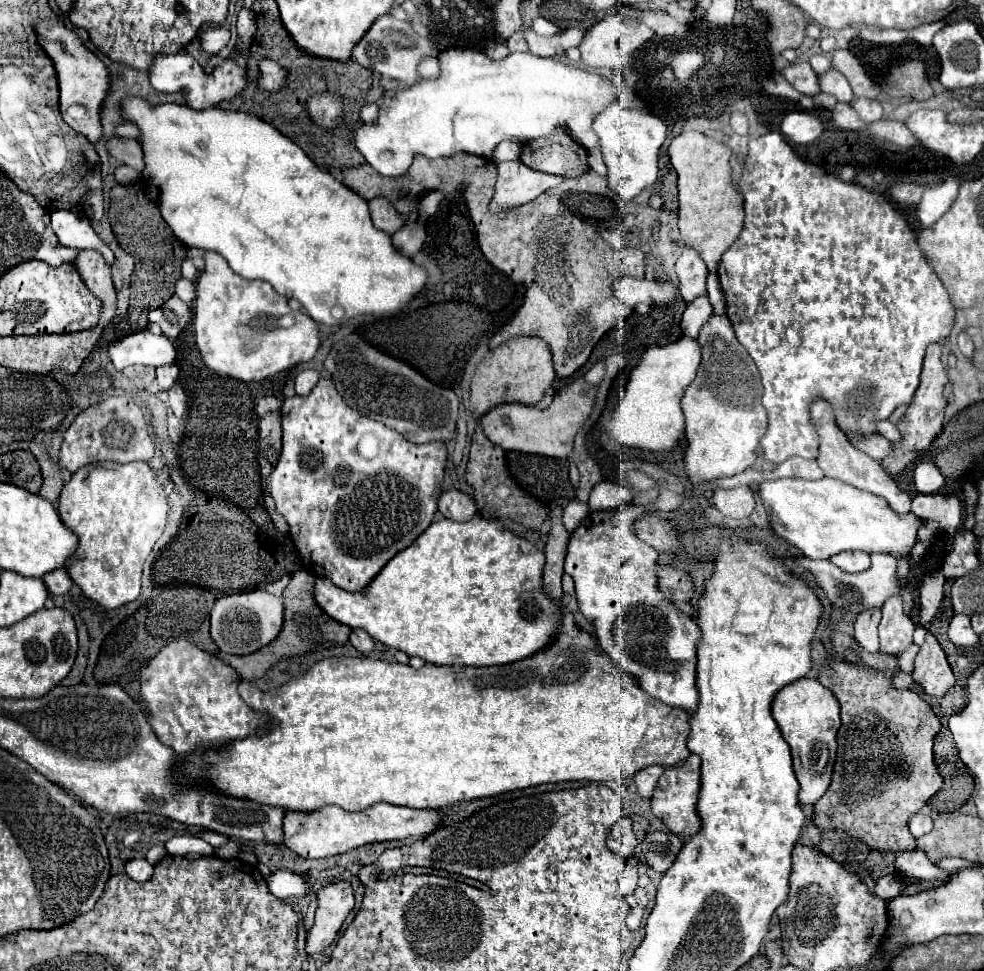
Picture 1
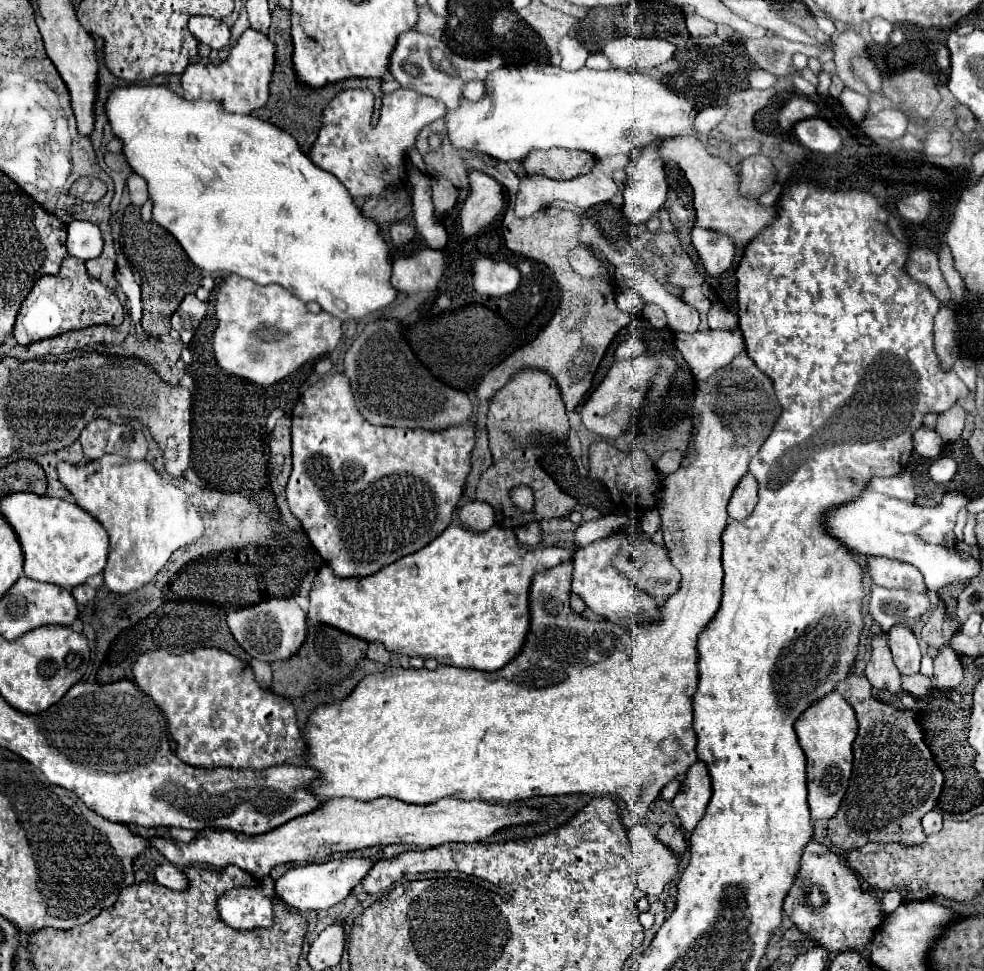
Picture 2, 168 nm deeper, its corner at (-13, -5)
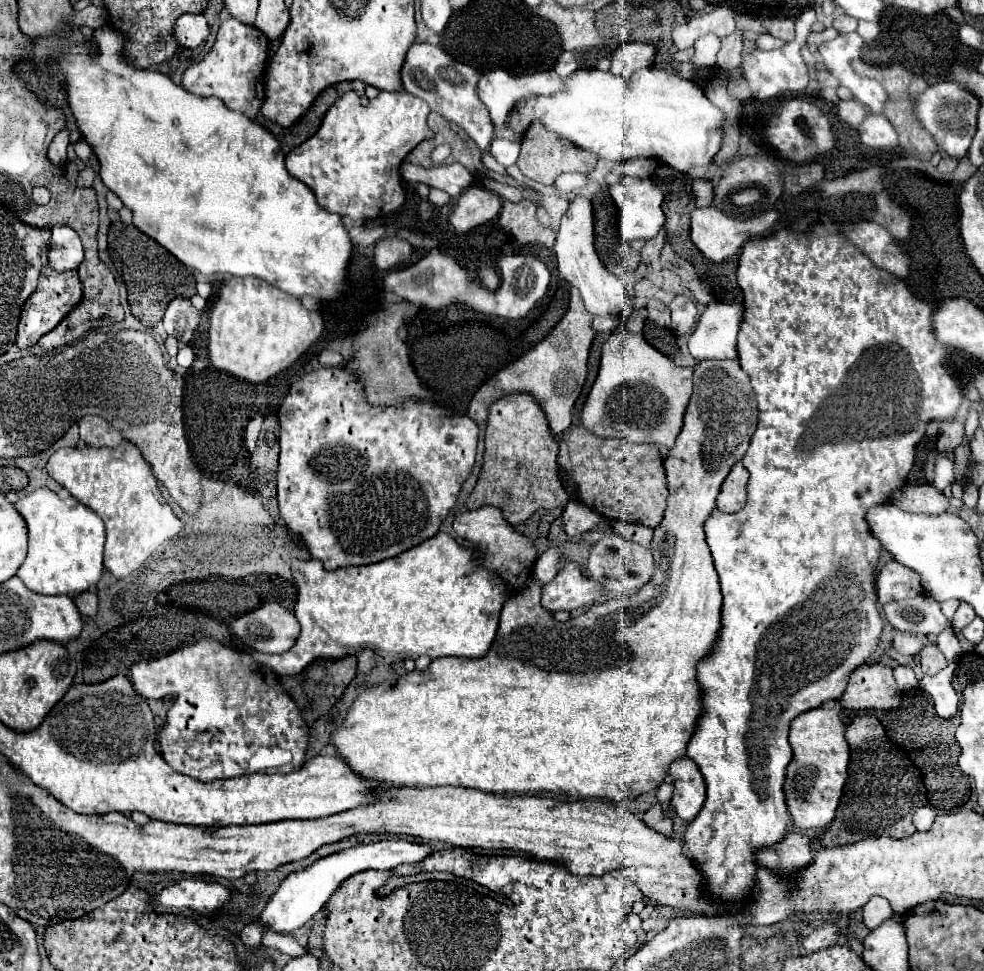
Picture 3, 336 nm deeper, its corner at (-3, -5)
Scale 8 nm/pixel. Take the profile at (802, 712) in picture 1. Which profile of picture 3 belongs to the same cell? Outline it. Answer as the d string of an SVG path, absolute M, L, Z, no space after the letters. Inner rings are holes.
M828 701L826 705L820 705L818 709L810 709L802 715L798 715L792 725L790 725L790 745L792 745L792 763L786 769L786 783L784 783L784 793L786 793L786 803L790 809L790 815L794 819L794 827L798 829L818 829L826 827L834 819L834 811L838 807L838 801L842 797L842 787L848 777L848 743L844 739L844 723L842 723L842 707L838 701Z

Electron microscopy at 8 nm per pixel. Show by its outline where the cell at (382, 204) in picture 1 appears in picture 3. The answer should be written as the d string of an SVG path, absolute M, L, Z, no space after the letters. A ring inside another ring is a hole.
M398 235L384 237L376 243L374 263L378 269L390 271L394 267L404 265L410 259L410 253L412 253L412 245L406 239L398 237Z

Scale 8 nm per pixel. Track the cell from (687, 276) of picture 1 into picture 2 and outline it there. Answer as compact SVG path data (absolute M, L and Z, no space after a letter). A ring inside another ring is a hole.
M694 227L692 231L692 243L704 263L704 269L710 275L720 275L726 269L730 269L734 261L734 239L726 233L718 233L712 229Z

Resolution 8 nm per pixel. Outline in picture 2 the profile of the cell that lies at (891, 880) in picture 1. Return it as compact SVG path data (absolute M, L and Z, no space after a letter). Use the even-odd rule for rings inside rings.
M888 891L888 893L884 893L884 897L882 897L882 911L884 911L886 915L890 915L892 911L896 911L896 907L898 907L900 903L902 903L900 893Z

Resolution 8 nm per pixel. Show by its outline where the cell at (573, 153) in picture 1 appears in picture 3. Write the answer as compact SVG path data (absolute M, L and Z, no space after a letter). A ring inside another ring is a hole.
M534 127L530 133L524 135L520 157L518 157L516 165L532 181L542 183L542 185L554 185L554 181L560 173L576 173L576 171L578 173L590 173L594 169L596 161L598 161L598 157L594 153L588 153L588 151L584 151L572 143L566 143L558 135L554 135L546 129Z

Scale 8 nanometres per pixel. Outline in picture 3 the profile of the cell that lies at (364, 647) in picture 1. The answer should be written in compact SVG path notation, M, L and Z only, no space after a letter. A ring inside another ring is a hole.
M364 649L358 653L358 669L362 673L368 673L376 665L376 653L372 649Z

